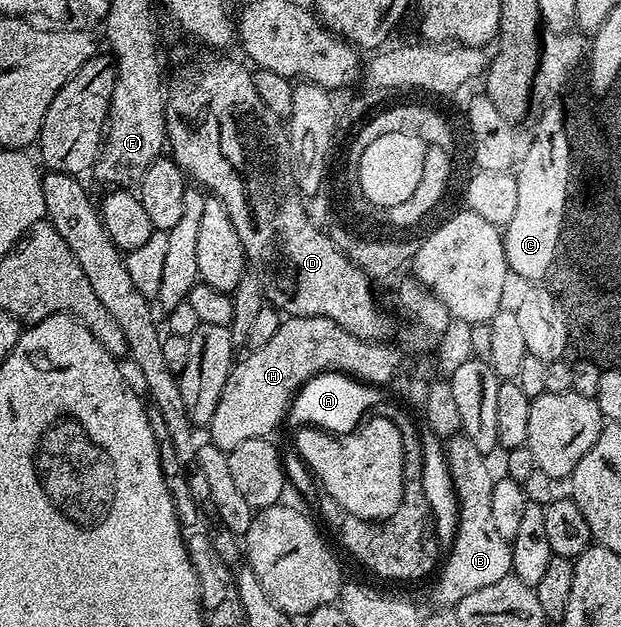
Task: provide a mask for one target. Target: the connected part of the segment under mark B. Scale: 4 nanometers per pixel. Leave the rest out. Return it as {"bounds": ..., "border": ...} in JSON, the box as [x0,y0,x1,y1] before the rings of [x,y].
{"bounds":[435,432,511,608],"border":[[[460,432],[454,438],[446,439],[445,449],[449,472],[452,474],[453,488],[459,501],[459,526],[456,528],[455,542],[449,547],[451,555],[442,563],[439,574],[439,587],[435,590],[438,605],[443,608],[454,607],[461,596],[477,592],[488,584],[497,584],[497,580],[511,574],[511,544],[497,532],[493,520],[492,497],[496,475],[491,474],[488,455],[481,452]]]}

